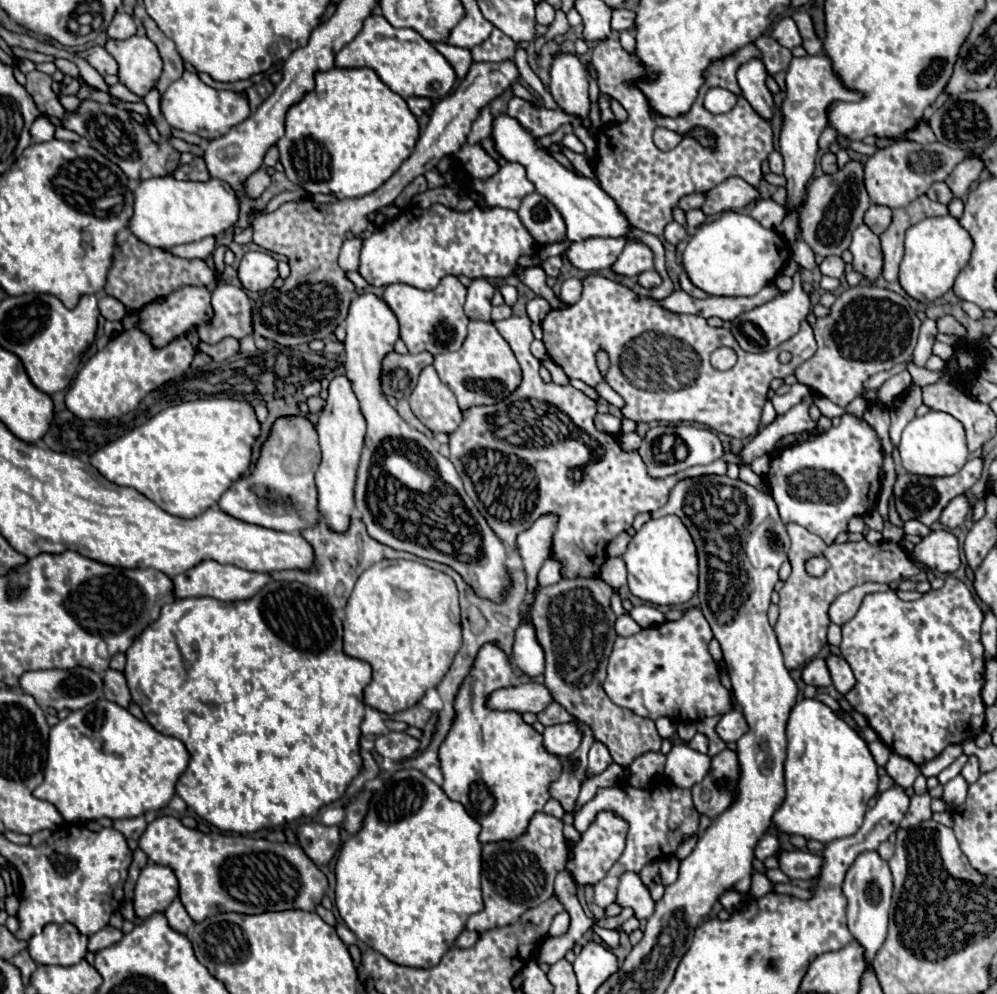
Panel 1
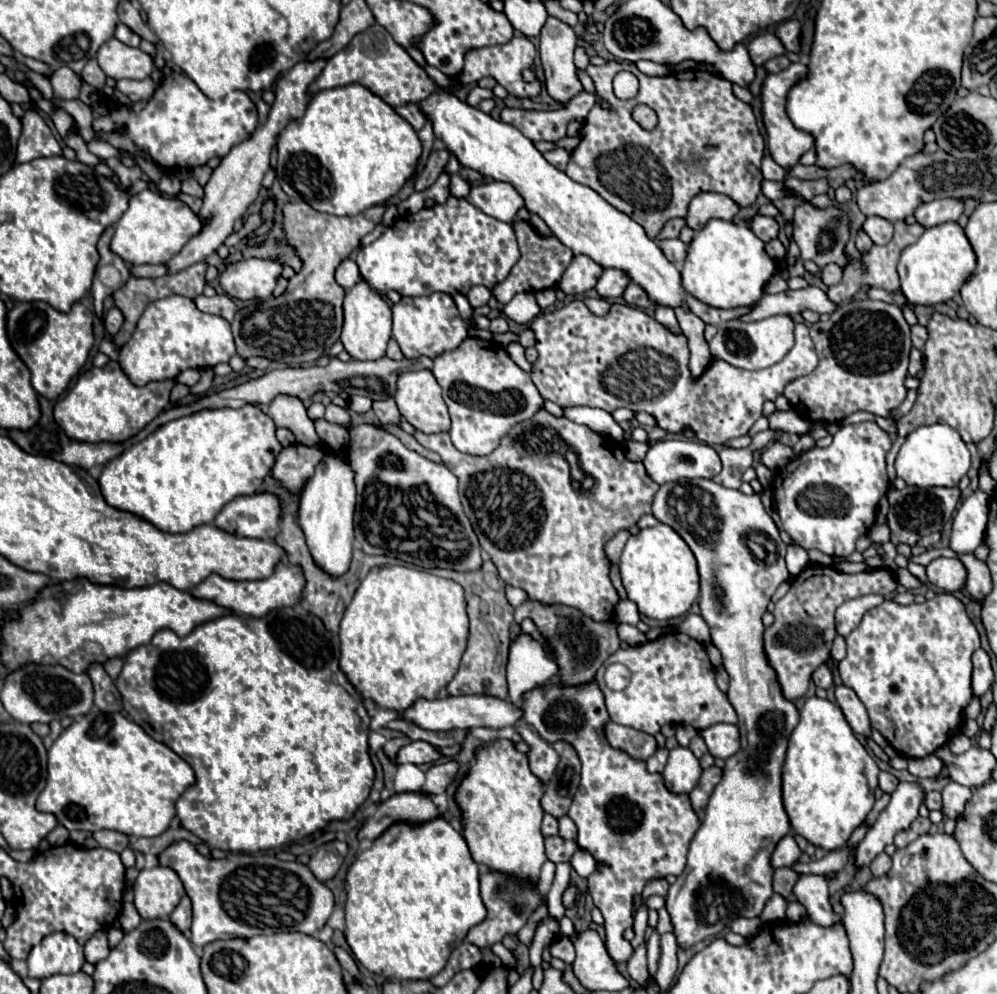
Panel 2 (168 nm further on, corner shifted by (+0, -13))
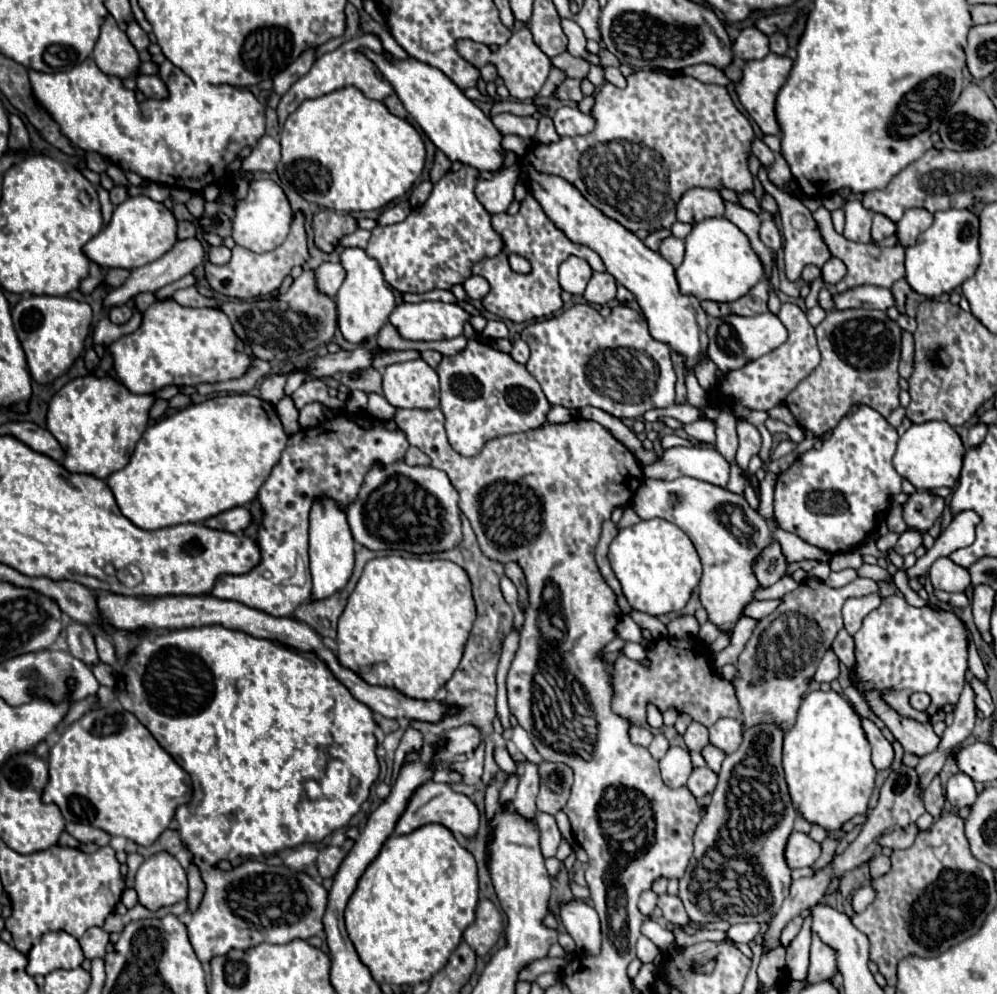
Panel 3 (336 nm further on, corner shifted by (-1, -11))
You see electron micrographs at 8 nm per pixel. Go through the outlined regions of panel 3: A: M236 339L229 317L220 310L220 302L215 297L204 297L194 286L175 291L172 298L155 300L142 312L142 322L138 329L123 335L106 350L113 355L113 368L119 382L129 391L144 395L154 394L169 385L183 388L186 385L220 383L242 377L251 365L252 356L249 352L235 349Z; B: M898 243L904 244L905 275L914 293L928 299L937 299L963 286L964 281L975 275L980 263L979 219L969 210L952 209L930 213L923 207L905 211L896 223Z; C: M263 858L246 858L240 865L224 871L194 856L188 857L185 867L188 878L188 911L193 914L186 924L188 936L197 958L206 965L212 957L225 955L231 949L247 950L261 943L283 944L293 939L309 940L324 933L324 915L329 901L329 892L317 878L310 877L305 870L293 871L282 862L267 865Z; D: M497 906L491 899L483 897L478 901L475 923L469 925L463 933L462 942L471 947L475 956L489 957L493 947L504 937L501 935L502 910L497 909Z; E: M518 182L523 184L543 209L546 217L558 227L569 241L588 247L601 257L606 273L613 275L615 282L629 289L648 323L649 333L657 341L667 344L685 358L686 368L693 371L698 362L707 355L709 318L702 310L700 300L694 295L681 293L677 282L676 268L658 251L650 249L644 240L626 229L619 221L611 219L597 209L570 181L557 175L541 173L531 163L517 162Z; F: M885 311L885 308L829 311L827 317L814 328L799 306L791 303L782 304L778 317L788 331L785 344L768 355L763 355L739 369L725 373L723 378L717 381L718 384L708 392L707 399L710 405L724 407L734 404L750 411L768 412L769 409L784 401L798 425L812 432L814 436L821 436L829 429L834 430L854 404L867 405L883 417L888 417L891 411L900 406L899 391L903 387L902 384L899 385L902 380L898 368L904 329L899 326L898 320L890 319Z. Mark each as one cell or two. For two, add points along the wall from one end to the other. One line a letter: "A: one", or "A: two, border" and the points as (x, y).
A: two, border (172, 298), (183, 306), (219, 308)
B: two, border (934, 214), (932, 223), (906, 248)
C: two, border (188, 863), (192, 863), (197, 868), (204, 885), (200, 902), (192, 913)
D: one
E: one
F: two, border (814, 328), (820, 356), (818, 365), (786, 395), (784, 400)

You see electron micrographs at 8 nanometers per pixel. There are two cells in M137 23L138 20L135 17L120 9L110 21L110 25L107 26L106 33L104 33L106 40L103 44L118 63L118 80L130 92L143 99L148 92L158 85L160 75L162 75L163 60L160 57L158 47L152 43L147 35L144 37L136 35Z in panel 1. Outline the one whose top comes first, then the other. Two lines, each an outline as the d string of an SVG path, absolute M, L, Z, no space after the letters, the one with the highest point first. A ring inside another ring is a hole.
M120 9L107 26L104 36L111 40L126 40L136 35L137 23L135 17Z
M146 36L126 40L104 40L106 50L118 63L118 80L130 92L144 98L160 81L163 60L156 44Z

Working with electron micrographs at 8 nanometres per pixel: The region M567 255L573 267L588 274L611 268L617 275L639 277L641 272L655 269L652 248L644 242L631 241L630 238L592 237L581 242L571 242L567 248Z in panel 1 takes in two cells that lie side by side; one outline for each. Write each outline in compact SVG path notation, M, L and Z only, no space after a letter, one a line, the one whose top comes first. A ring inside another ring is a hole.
M592 237L581 242L571 242L567 255L573 267L586 273L610 269L624 251L630 238Z
M630 241L612 264L611 270L617 275L639 277L641 272L655 269L654 259L650 246L641 241Z

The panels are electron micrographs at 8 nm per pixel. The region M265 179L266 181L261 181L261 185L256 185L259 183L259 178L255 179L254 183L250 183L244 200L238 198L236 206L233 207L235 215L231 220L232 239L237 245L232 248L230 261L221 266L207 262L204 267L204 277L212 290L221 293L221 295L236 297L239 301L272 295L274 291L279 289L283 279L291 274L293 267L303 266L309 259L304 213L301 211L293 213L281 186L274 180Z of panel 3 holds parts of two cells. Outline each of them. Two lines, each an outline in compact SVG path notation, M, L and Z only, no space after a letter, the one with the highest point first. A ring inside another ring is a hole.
M259 178L254 183L249 184L249 189L244 200L237 199L232 222L233 240L245 249L250 249L254 253L265 253L272 251L278 245L285 242L289 234L290 225L293 221L293 213L289 201L283 189L274 180L265 178L266 181L259 183Z
M296 212L285 242L272 249L272 251L254 253L250 249L235 245L232 248L231 259L226 265L219 266L207 262L204 267L204 277L209 287L217 293L221 293L221 295L236 297L239 301L272 295L274 291L279 289L283 279L291 274L293 267L303 266L309 259L305 222L304 213Z

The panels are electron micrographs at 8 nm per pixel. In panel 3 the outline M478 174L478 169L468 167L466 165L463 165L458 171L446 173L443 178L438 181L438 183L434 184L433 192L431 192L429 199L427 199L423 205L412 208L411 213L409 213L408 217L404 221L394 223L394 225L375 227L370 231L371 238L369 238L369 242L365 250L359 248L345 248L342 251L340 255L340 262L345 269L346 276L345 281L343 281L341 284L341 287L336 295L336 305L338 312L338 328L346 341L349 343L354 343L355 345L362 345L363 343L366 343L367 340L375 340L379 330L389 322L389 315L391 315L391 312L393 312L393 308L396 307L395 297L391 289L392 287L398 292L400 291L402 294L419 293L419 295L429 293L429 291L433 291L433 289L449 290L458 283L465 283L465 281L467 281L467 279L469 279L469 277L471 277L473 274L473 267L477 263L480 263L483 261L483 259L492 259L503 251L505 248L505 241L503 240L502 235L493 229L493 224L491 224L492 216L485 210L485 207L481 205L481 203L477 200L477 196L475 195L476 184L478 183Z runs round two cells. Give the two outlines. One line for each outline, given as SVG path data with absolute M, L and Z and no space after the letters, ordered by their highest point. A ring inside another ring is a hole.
M463 165L458 171L448 172L434 184L433 192L423 205L412 208L404 221L394 225L377 226L371 230L371 238L365 253L379 263L385 283L400 293L423 295L433 289L451 289L458 283L465 283L473 274L473 267L483 261L499 255L505 248L501 234L493 229L491 215L477 200L475 195L479 170Z
M345 248L340 255L340 262L345 269L346 276L336 295L338 328L346 341L355 345L362 345L367 340L375 340L379 330L389 322L389 315L396 307L395 297L390 286L385 283L379 263L368 257L364 249Z

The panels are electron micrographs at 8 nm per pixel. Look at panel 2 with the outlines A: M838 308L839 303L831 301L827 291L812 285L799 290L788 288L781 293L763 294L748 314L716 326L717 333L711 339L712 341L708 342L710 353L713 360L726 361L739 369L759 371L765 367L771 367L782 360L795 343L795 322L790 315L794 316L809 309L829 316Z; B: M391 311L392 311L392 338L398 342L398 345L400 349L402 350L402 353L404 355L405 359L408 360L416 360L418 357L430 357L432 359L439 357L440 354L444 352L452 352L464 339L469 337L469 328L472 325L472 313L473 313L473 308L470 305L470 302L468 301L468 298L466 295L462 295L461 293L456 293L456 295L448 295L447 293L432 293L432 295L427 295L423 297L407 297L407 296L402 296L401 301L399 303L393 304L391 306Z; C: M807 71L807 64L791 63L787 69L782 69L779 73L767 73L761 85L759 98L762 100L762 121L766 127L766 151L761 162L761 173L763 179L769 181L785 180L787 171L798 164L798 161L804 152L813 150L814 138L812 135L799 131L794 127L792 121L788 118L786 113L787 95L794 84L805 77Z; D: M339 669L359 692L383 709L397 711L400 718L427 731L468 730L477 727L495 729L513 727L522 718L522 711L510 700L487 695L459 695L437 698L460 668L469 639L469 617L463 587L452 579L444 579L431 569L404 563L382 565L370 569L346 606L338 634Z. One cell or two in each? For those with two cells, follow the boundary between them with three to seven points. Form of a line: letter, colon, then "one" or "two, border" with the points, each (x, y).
A: two, border (789, 316), (787, 314), (775, 314), (760, 320), (740, 320)
B: two, border (452, 296), (451, 299), (460, 317), (470, 325)
C: two, border (767, 151), (777, 162), (787, 170)
D: two, border (436, 698), (418, 698), (399, 712)

